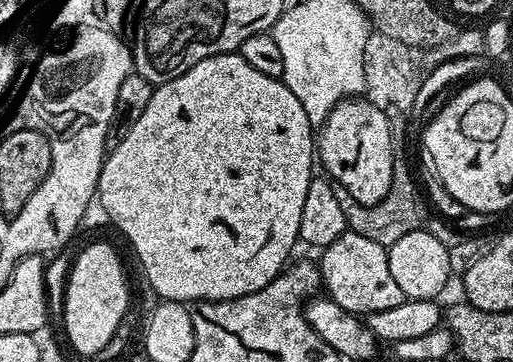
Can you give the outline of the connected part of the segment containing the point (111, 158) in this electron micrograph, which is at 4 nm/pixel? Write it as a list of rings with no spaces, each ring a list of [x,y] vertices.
[[[239,52],[202,59],[202,63],[194,63],[190,71],[155,86],[150,95],[150,103],[146,103],[146,111],[138,115],[133,125],[127,126],[125,133],[128,134],[116,146],[113,144],[105,156],[104,166],[100,169],[98,198],[108,213],[109,222],[116,224],[128,236],[157,298],[185,303],[229,301],[250,295],[254,291],[262,291],[262,287],[269,285],[279,273],[284,272],[289,264],[288,256],[291,255],[292,248],[300,241],[302,207],[305,206],[307,188],[314,178],[314,126],[310,119],[306,119],[306,111],[302,108],[302,103],[298,103],[294,91],[290,91],[290,87],[286,87],[281,78],[258,71]]]

